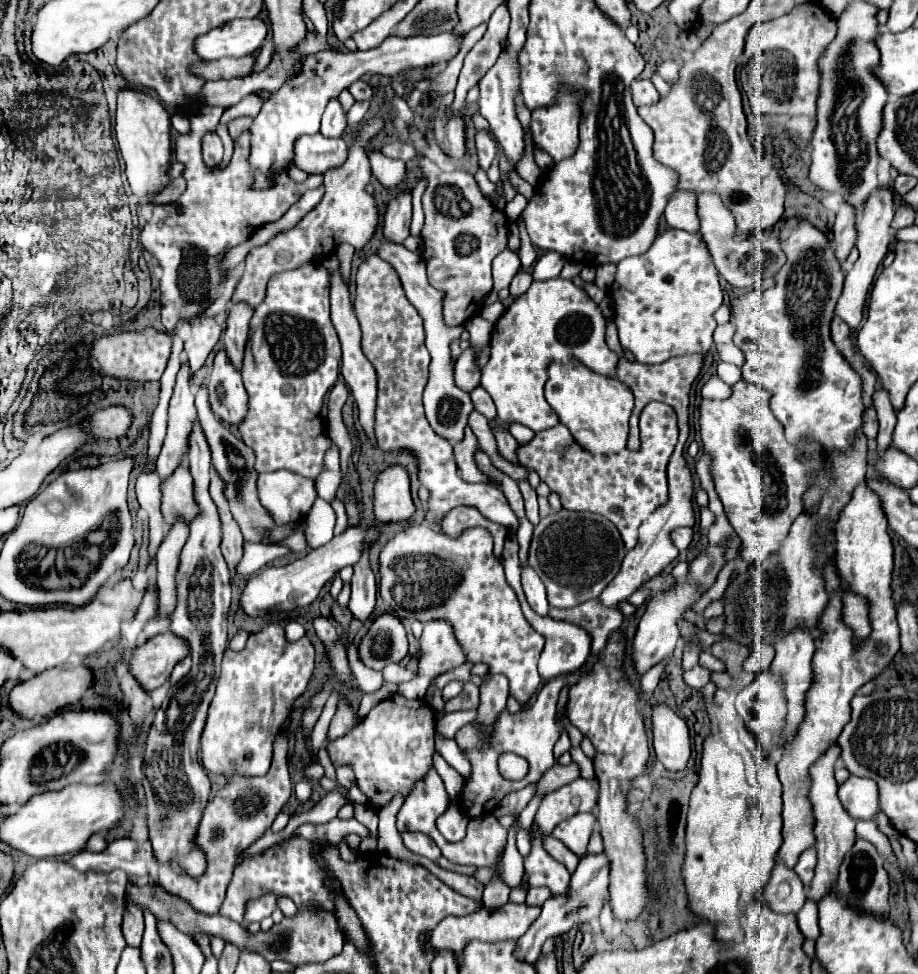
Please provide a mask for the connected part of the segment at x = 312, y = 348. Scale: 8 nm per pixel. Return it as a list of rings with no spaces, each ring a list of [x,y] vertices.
[[[304,265],[304,269],[282,271],[268,281],[266,299],[254,309],[250,321],[250,343],[244,359],[242,379],[250,395],[250,409],[240,425],[242,441],[256,453],[256,471],[290,469],[304,477],[318,477],[324,469],[324,455],[330,449],[326,421],[318,415],[326,393],[340,373],[340,341],[330,321],[330,273],[324,265]]]

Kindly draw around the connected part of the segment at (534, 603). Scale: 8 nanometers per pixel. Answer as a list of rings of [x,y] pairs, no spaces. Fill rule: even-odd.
[[[530,567],[522,571],[522,589],[526,593],[526,599],[528,599],[530,607],[538,615],[548,615],[550,605],[548,605],[548,597],[546,597],[546,587]]]

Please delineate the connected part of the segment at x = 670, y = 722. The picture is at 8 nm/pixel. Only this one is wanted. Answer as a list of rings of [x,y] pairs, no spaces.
[[[668,705],[652,709],[652,735],[656,759],[668,771],[682,771],[690,757],[690,731],[682,717]]]

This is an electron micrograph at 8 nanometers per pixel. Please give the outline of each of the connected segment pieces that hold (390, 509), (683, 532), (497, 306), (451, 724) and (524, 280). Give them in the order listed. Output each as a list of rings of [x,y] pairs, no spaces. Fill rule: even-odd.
[[[392,465],[378,475],[374,487],[374,515],[376,521],[406,521],[414,515],[414,503],[410,497],[408,473]]]
[[[680,527],[680,529],[672,531],[672,541],[674,541],[674,545],[676,545],[680,551],[688,549],[688,545],[692,543],[692,537],[694,537],[694,531],[692,531],[690,527]]]
[[[498,299],[496,303],[490,303],[490,305],[486,305],[486,307],[482,309],[482,317],[484,317],[486,321],[490,321],[492,325],[500,319],[502,313],[504,313],[504,305],[500,303],[500,299]]]
[[[456,711],[456,713],[450,713],[446,715],[444,719],[438,721],[438,731],[444,735],[444,737],[454,737],[456,731],[468,723],[472,723],[476,719],[478,713],[474,711]]]
[[[526,271],[516,273],[516,277],[512,279],[510,289],[508,289],[510,295],[508,295],[506,299],[502,299],[502,303],[504,303],[506,307],[510,307],[512,301],[516,301],[520,295],[524,295],[524,293],[528,291],[528,287],[530,287],[530,273],[526,273]]]

